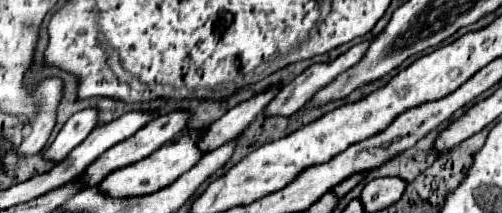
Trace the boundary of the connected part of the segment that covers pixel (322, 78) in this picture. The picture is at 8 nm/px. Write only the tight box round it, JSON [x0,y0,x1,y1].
[265,41,369,117]

